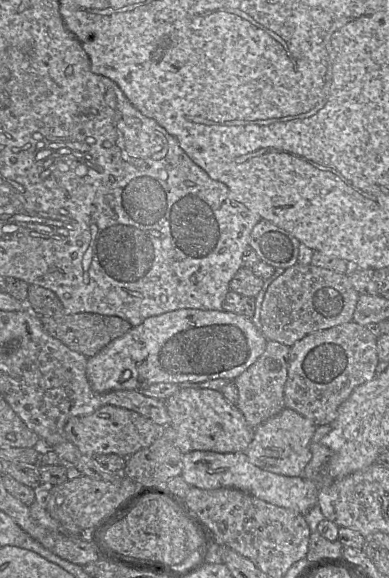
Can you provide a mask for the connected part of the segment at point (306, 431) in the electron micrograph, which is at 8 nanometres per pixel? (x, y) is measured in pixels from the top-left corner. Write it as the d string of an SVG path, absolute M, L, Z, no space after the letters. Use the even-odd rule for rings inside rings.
M284 408L255 428L253 440L246 450L249 461L272 473L303 476L303 471L312 458L310 443L316 428L312 420L293 409Z

